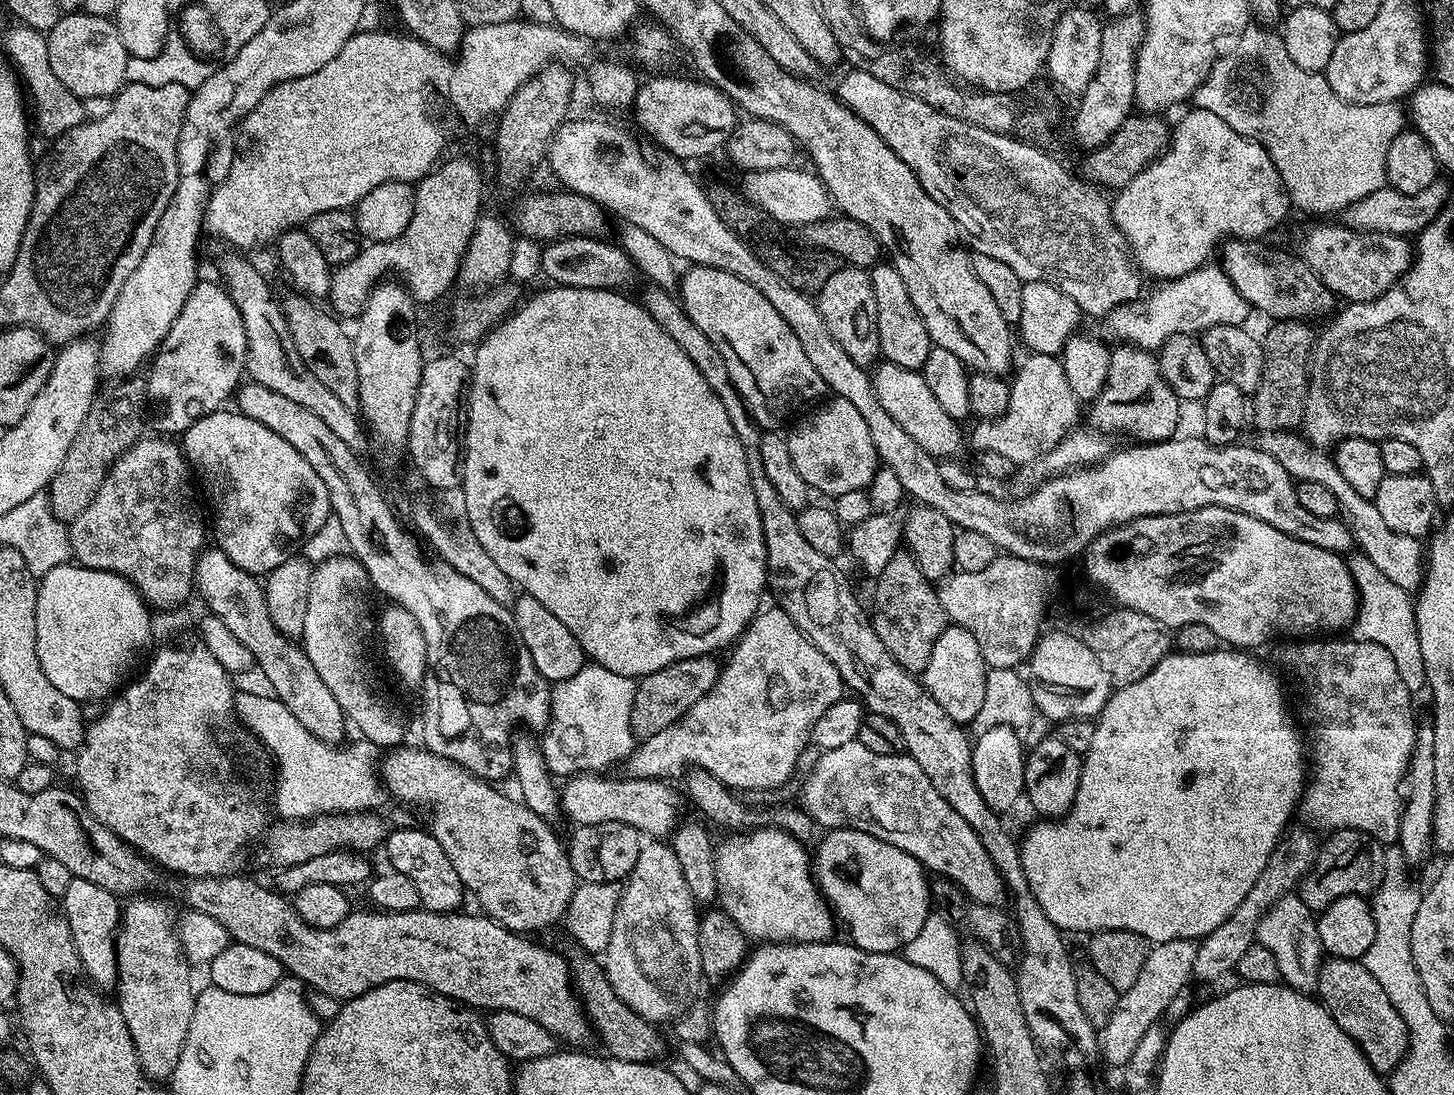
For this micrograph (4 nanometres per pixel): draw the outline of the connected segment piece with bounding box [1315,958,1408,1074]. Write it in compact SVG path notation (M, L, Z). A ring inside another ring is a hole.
M1325 959L1320 966L1315 991L1334 1022L1350 1034L1375 1072L1390 1074L1400 1065L1408 1053L1406 1022L1402 1022L1402 1014L1390 1006L1390 998L1386 998L1382 986L1378 986L1374 974L1366 970L1364 963L1360 960Z

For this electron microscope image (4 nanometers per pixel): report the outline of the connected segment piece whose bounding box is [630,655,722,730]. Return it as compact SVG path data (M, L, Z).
M715 655L695 656L694 658L682 658L670 666L662 666L662 670L654 670L654 674L646 674L639 677L634 694L634 706L630 711L630 724L633 729L640 728L640 719L644 716L644 708L660 708L660 728L668 728L678 723L682 717L718 682L721 661L716 661Z

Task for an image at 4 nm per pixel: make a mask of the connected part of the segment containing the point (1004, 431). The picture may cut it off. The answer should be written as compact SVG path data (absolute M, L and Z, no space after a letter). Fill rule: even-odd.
M1037 352L1025 357L1021 364L1019 361L1011 377L1008 389L1010 400L1004 413L1001 416L977 419L972 436L970 432L970 444L976 447L977 453L1003 454L1010 458L1014 466L1028 464L1038 459L1042 452L1049 452L1077 427L1076 419L1082 416L1081 401L1076 400L1074 390L1070 390L1070 382L1066 379L1066 370L1062 370L1060 357Z

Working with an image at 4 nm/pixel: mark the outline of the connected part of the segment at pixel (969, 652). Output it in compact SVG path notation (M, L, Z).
M949 623L942 634L938 634L938 642L934 642L930 662L926 662L926 670L922 673L922 683L934 702L938 702L938 706L942 706L942 710L946 710L956 724L968 726L973 723L985 701L988 671L989 667L984 663L982 650L978 650L974 634L962 626Z

